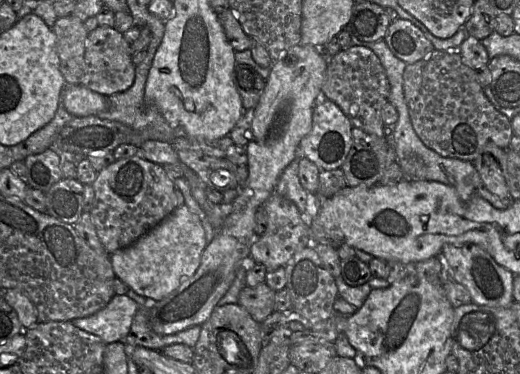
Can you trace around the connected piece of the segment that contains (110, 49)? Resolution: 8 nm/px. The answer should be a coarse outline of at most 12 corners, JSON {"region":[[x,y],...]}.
{"region":[[98,26],[85,42],[80,84],[106,97],[135,80],[129,44]]}

